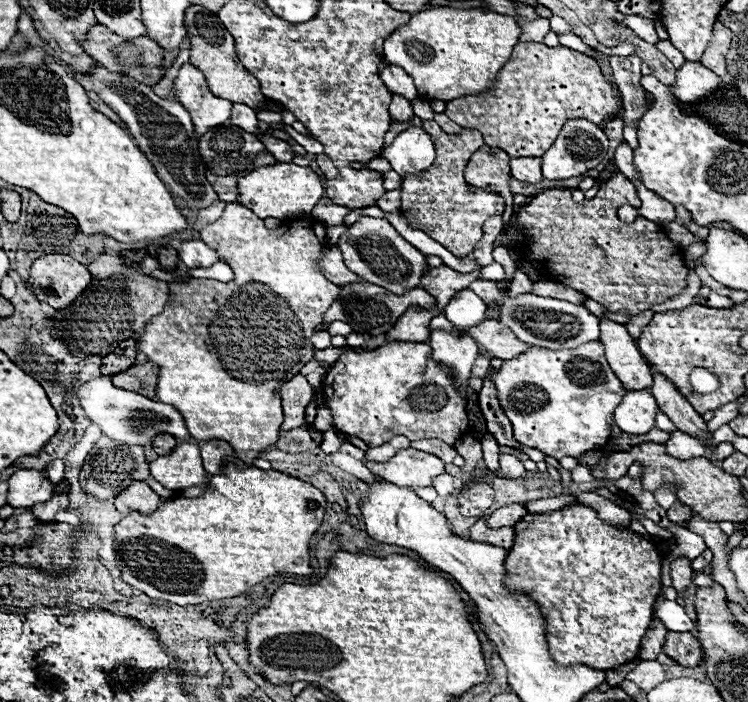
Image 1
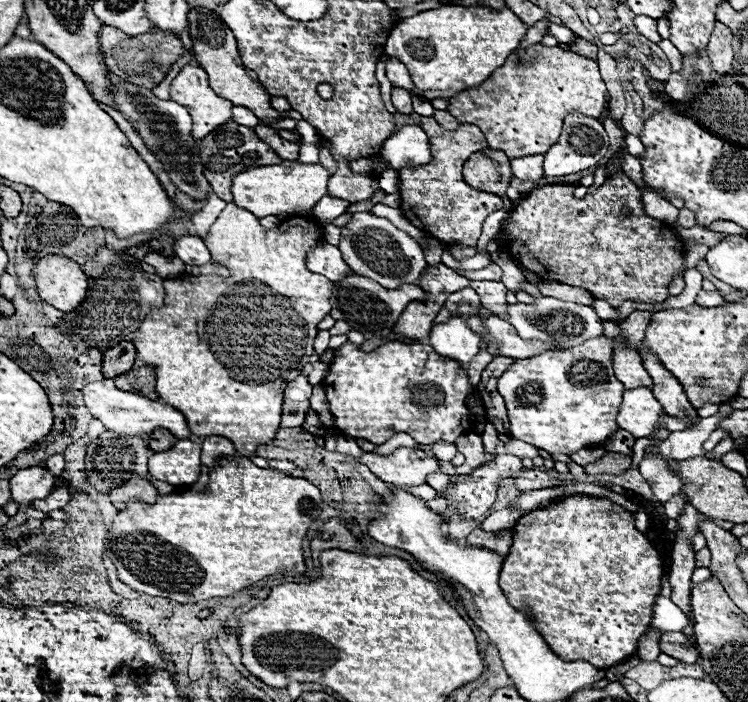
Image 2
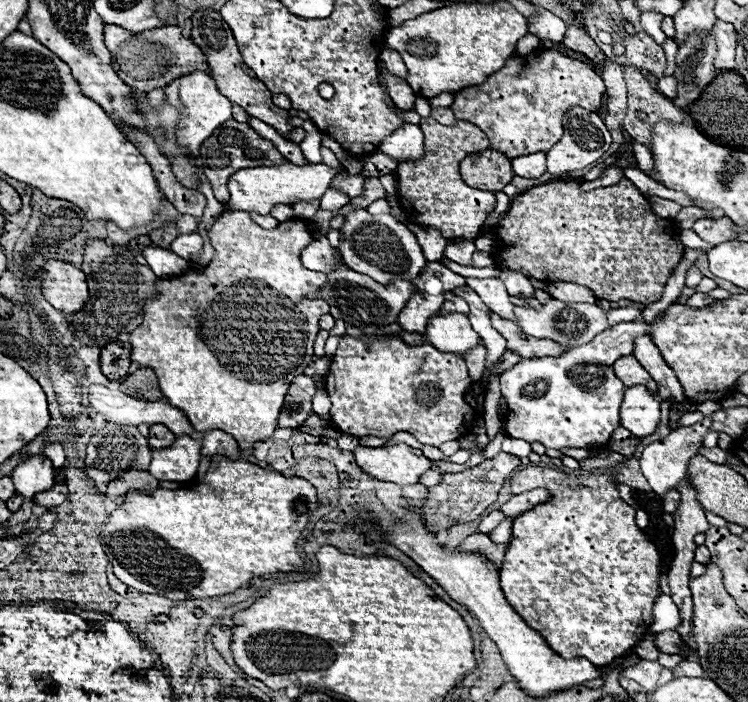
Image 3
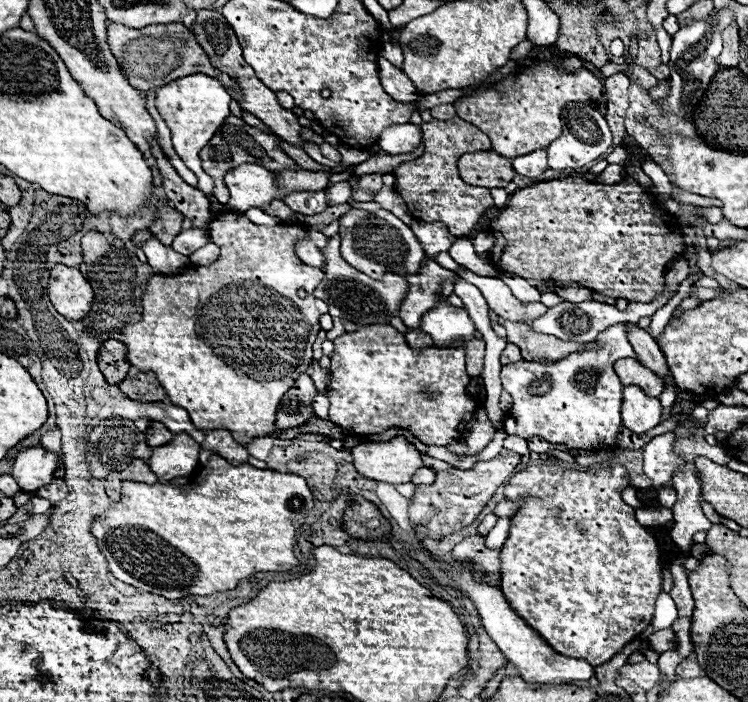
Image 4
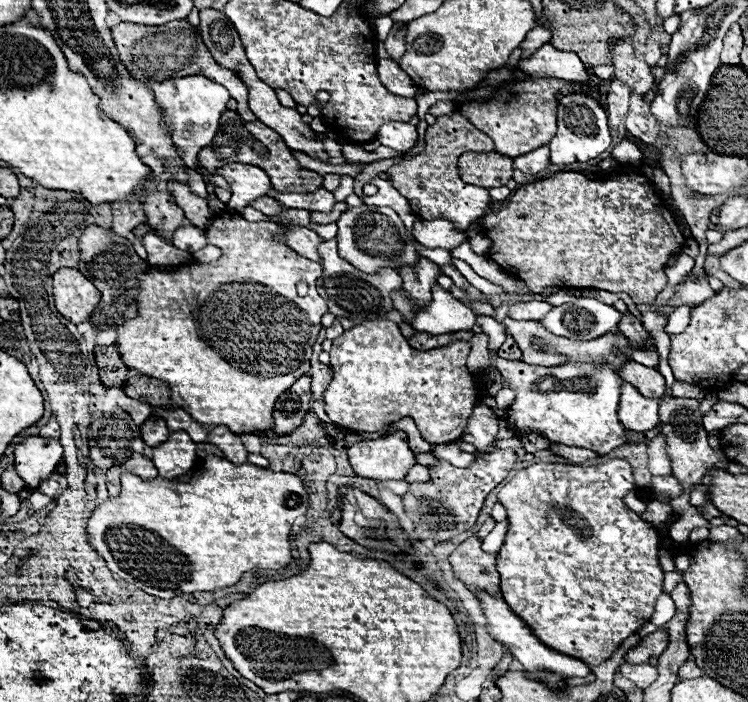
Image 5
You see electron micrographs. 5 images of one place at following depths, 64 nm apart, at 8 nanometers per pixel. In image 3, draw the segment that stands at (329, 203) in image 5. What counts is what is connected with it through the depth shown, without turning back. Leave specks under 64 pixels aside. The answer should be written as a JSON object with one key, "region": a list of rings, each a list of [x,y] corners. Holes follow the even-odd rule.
{"region":[[[312,200],[312,202],[294,202],[294,212],[296,212],[296,218],[310,218],[314,216],[318,210],[320,210],[320,200]]]}

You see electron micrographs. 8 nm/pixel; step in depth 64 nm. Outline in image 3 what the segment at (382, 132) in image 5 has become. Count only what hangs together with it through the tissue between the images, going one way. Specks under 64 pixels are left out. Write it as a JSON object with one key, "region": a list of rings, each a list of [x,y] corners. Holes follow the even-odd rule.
{"region":[[[402,124],[392,134],[388,134],[380,146],[380,152],[398,158],[398,160],[418,160],[424,156],[424,136],[420,126],[416,124]]]}

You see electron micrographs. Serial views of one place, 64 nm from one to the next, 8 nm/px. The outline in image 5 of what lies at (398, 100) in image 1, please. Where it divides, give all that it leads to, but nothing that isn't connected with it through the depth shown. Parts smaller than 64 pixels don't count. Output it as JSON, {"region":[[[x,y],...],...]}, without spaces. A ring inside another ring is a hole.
{"region":[[[378,60],[378,74],[382,84],[398,94],[398,96],[406,96],[406,98],[414,98],[418,88],[416,84],[410,80],[410,76],[406,72],[402,72],[402,68],[394,62],[394,60]]]}

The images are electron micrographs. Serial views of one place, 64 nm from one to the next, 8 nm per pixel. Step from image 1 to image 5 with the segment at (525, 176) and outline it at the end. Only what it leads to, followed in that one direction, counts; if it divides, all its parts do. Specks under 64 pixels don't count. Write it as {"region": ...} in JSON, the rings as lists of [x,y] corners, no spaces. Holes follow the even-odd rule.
{"region":[[[540,146],[540,148],[532,150],[532,152],[526,152],[524,156],[516,156],[514,158],[514,168],[516,170],[522,170],[524,174],[538,174],[548,164],[550,164],[548,146]]]}

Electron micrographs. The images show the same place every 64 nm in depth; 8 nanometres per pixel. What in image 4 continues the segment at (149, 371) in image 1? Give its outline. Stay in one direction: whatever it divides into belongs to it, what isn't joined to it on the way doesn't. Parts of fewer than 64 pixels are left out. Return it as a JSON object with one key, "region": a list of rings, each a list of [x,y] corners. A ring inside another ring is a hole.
{"region":[[[138,372],[132,378],[122,380],[120,390],[138,402],[164,402],[166,400],[166,390],[160,386],[156,376],[152,372]]]}

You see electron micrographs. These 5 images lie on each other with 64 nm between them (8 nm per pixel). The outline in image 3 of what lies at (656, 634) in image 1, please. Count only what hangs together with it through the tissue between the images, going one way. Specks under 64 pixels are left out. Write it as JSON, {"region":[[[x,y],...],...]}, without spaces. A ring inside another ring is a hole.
{"region":[[[646,634],[640,642],[638,642],[638,646],[634,648],[634,652],[642,658],[642,660],[652,660],[652,662],[656,662],[658,660],[658,648],[654,646],[654,640],[652,640],[652,634]]]}

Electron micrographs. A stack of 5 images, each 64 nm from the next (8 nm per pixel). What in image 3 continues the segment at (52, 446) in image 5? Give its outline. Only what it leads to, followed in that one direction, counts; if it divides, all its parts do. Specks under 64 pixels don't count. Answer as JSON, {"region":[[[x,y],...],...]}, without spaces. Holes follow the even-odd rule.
{"region":[[[42,454],[26,456],[10,474],[14,480],[16,492],[24,496],[24,500],[32,500],[38,492],[44,492],[54,486],[54,466],[52,460]]]}

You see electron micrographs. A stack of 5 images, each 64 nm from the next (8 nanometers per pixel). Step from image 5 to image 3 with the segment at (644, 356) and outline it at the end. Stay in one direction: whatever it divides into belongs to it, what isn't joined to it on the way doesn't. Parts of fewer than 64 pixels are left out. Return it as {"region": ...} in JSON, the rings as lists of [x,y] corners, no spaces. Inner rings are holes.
{"region":[[[642,320],[638,322],[622,322],[610,326],[608,330],[600,332],[592,342],[584,346],[574,346],[566,354],[558,358],[528,358],[520,360],[510,370],[500,374],[500,388],[508,400],[506,412],[506,434],[512,438],[522,438],[526,442],[542,442],[546,448],[590,448],[590,446],[606,446],[620,426],[620,404],[624,384],[616,378],[612,364],[622,356],[630,356],[634,348],[634,336],[642,336],[650,330],[648,324]]]}

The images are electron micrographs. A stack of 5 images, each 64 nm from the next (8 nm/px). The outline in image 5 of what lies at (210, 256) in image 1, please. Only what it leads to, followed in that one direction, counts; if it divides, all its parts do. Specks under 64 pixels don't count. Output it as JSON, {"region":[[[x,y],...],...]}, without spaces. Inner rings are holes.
{"region":[[[180,226],[174,236],[172,236],[172,244],[176,248],[182,248],[186,252],[198,252],[200,248],[206,246],[206,236],[202,228],[196,226]]]}

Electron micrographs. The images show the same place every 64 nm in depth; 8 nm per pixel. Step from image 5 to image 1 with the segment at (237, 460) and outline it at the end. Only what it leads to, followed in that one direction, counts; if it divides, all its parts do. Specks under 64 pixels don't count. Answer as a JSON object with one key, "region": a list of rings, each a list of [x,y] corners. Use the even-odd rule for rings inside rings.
{"region":[[[208,440],[202,446],[204,468],[208,470],[208,474],[218,474],[222,470],[224,458],[228,458],[232,454],[234,454],[234,450],[232,450],[232,446],[228,442],[224,442],[224,440]]]}

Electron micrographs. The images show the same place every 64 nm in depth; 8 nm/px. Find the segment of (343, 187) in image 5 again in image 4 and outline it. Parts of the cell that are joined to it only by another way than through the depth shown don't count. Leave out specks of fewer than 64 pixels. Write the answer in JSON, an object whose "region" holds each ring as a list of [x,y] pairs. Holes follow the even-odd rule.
{"region":[[[348,180],[334,184],[332,188],[326,188],[326,196],[330,206],[338,206],[338,204],[346,204],[348,198],[352,196],[352,186]]]}

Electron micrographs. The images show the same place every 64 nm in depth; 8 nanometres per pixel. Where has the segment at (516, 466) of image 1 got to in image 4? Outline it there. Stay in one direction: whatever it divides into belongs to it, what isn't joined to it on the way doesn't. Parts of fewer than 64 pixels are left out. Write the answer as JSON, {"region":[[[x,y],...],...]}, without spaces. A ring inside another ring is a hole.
{"region":[[[502,450],[496,458],[476,462],[470,470],[458,470],[458,468],[438,470],[434,484],[416,486],[414,496],[410,498],[408,514],[410,520],[414,522],[414,532],[422,538],[442,540],[452,532],[470,526],[474,518],[484,510],[486,502],[492,498],[498,486],[502,486],[502,480],[506,480],[514,472],[518,462],[520,462],[520,454]]]}

